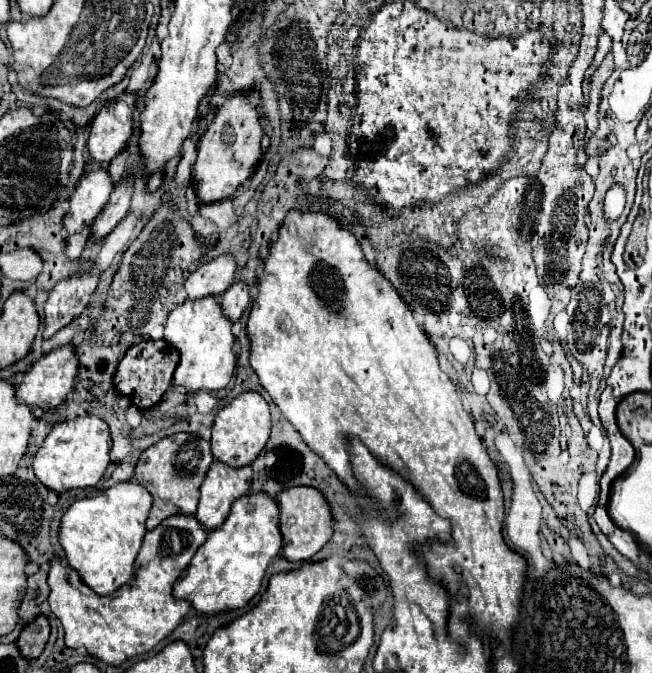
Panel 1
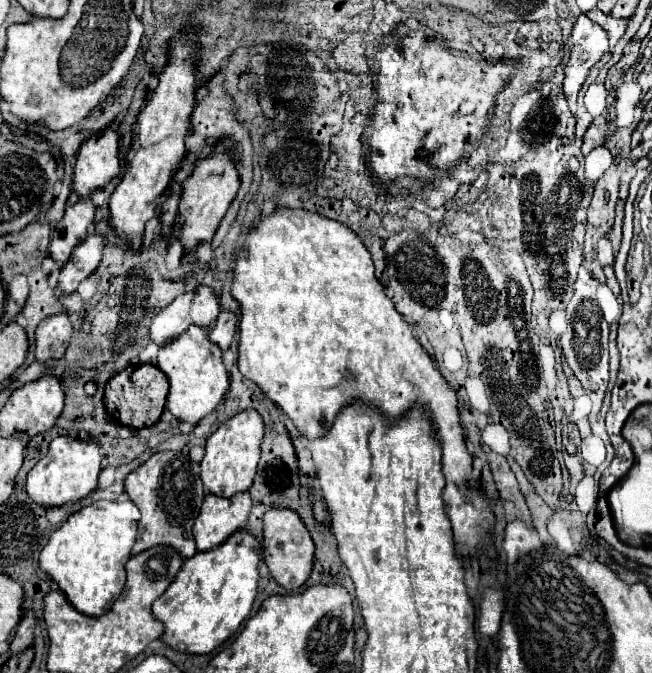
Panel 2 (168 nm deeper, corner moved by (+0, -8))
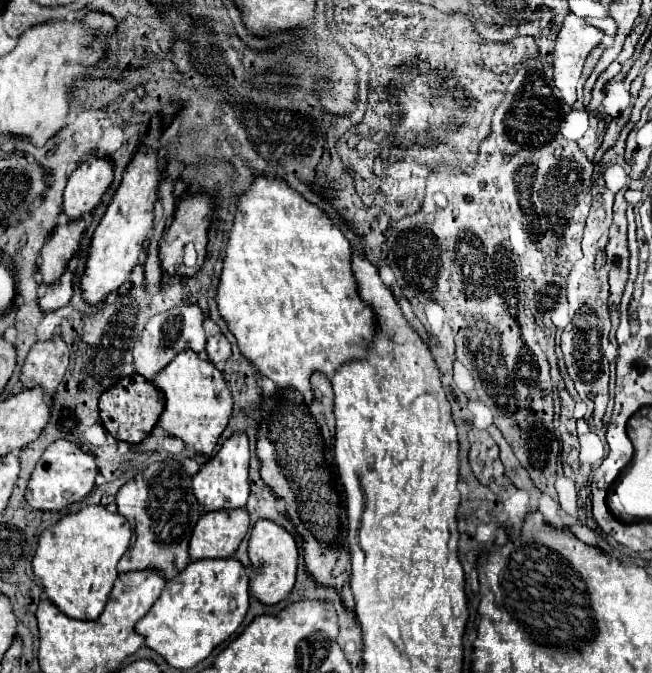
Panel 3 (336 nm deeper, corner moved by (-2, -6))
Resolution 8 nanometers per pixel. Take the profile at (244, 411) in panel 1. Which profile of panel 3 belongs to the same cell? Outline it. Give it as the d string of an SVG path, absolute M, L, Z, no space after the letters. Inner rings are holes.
M232 434L224 440L222 448L202 464L200 472L192 480L192 490L200 504L210 510L232 510L246 506L248 494L250 494L250 480L248 480L248 468L250 468L250 444L246 434Z

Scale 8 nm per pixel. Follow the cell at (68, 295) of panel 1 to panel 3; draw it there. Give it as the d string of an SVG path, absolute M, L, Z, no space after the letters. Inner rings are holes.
M60 336L38 340L22 366L20 382L24 388L42 386L46 394L54 394L68 368L68 346Z

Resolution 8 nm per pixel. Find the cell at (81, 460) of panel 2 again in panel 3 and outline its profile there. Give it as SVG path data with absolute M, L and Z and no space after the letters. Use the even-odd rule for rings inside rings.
M56 440L44 450L34 468L26 488L26 500L38 510L64 510L68 504L84 500L84 496L96 486L96 474L98 466L90 452L84 452L70 440Z

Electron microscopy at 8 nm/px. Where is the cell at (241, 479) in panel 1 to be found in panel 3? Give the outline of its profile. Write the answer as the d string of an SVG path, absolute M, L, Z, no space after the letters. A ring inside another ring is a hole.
M246 508L204 512L194 526L190 540L190 558L228 558L246 536L250 514Z

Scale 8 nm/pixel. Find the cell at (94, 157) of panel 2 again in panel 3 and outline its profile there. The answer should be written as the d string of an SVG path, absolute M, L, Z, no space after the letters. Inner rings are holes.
M92 154L68 178L64 190L64 212L70 220L92 212L114 180L114 164L108 156Z

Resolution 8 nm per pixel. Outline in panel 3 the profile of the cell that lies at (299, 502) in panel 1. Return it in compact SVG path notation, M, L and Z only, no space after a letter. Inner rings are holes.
M262 518L254 524L250 532L250 544L248 544L252 568L256 574L256 582L250 582L250 592L264 604L276 604L284 600L290 590L296 584L296 568L298 568L298 544L296 538L282 528L280 524Z

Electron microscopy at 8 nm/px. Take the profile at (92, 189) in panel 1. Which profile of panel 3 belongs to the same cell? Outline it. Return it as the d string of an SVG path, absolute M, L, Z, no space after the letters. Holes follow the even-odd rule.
M76 218L76 220L70 220L64 226L58 226L54 230L50 240L42 248L40 270L44 276L44 284L56 282L62 276L74 250L80 246L84 228L86 228L84 218Z

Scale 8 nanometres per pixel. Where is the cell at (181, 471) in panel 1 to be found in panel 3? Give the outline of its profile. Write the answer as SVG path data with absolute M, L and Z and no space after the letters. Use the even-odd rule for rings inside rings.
M174 458L164 462L154 462L144 472L130 478L116 494L118 512L128 518L136 534L134 546L122 556L118 572L154 568L160 570L166 578L174 578L190 562L188 546L192 530L200 518L202 504L192 494L192 476L182 468Z

